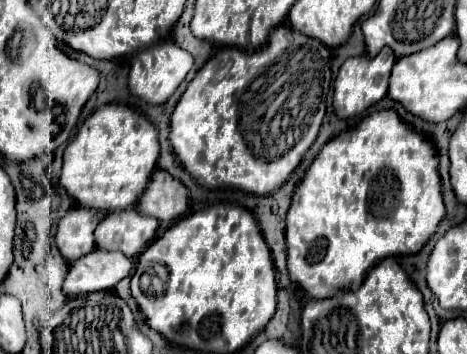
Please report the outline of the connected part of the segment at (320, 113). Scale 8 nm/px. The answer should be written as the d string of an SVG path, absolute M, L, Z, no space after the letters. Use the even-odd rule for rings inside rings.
M279 26L277 30L273 30L273 34L269 36L269 42L257 50L257 54L241 54L241 50L233 50L233 48L223 48L219 50L199 72L197 76L189 82L185 94L181 96L177 108L173 110L171 116L171 132L169 132L169 140L173 146L173 152L177 156L177 160L183 164L183 168L197 180L199 186L203 188L217 188L217 186L229 186L229 188L237 188L241 192L247 194L255 194L255 196L267 196L273 194L277 188L281 188L291 172L299 166L299 162L303 160L303 154L311 148L311 144L317 138L321 120L325 116L325 98L329 92L329 82L331 82L331 68L329 68L329 60L331 60L331 50L327 46L323 46L319 40L307 38L295 30L291 30L289 26ZM217 68L221 68L225 74L221 76L219 82L213 82L213 76L217 72Z

